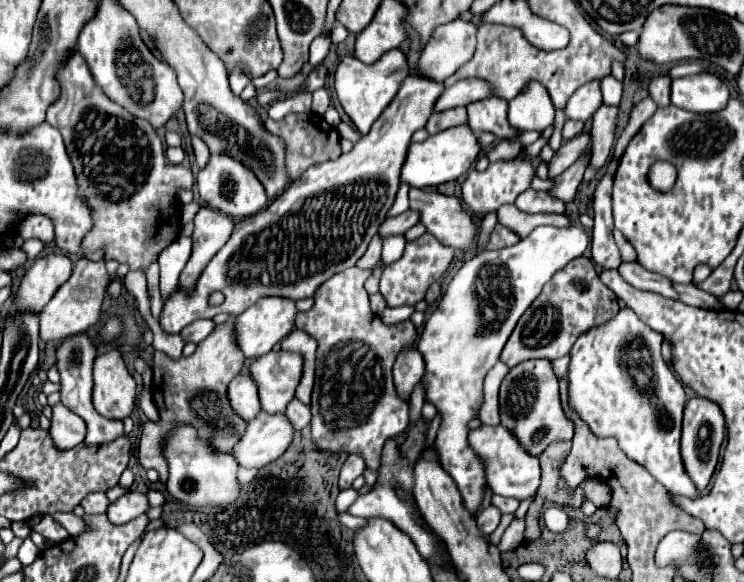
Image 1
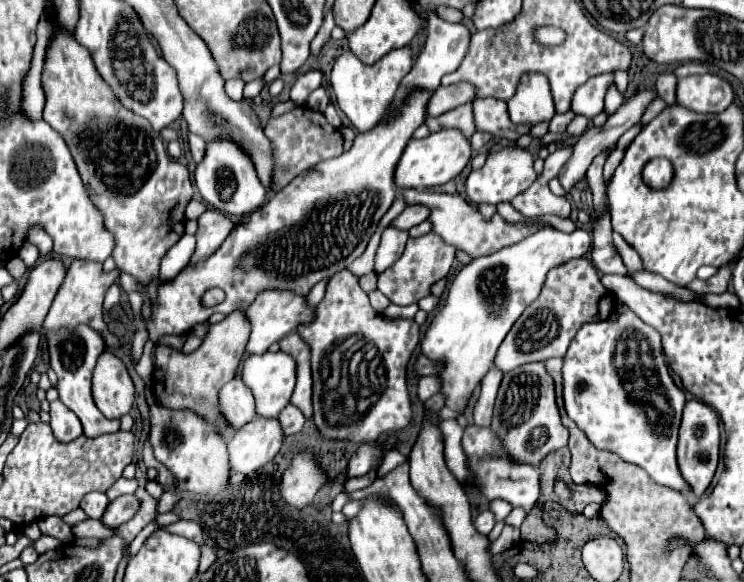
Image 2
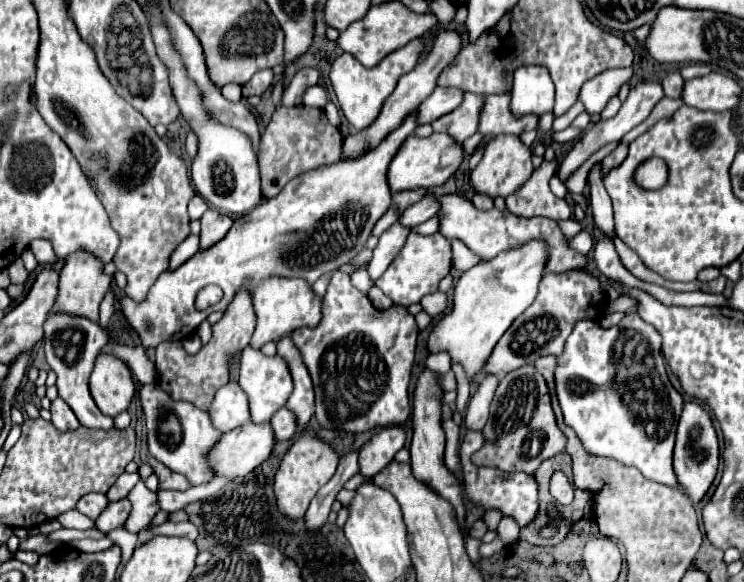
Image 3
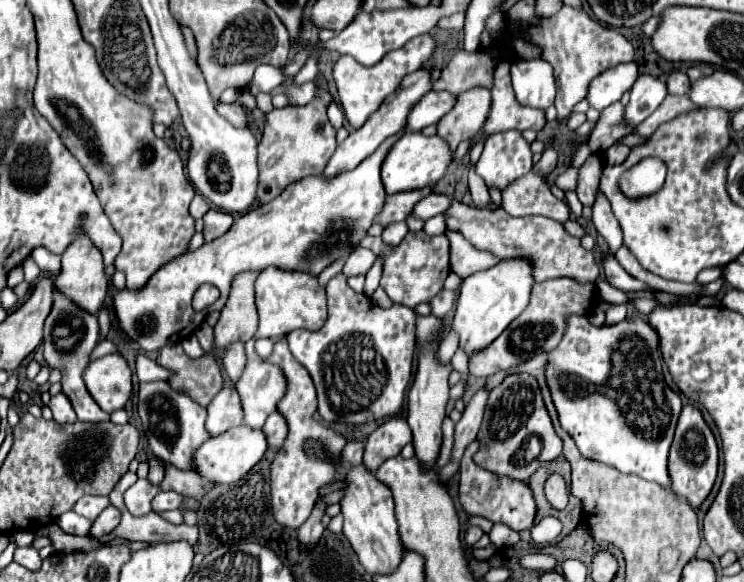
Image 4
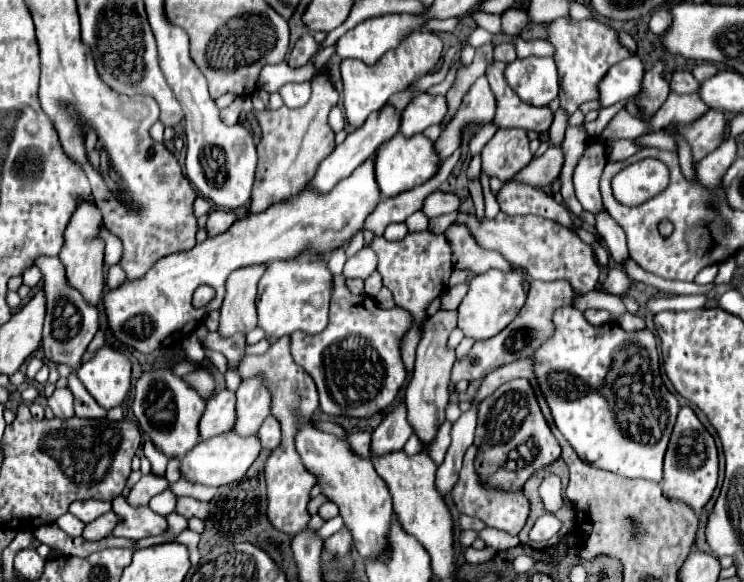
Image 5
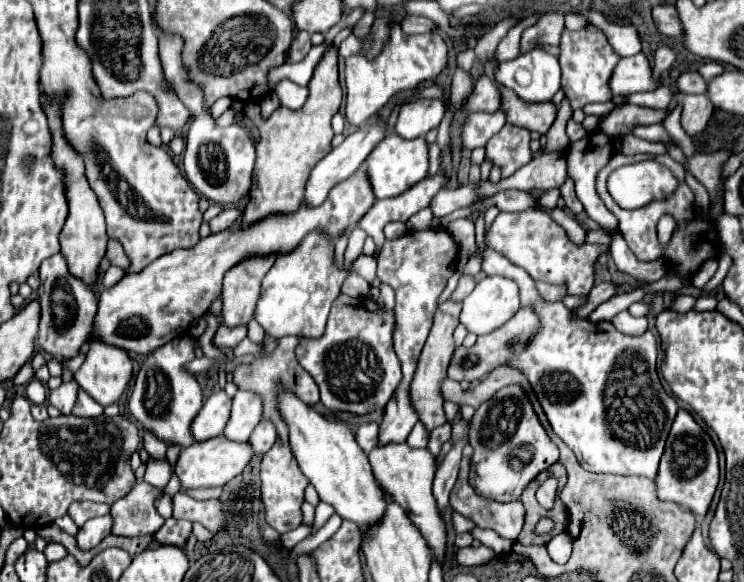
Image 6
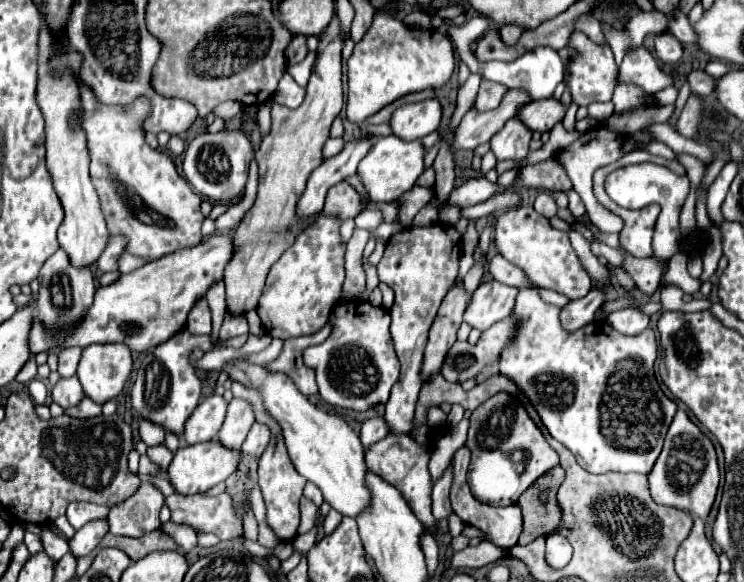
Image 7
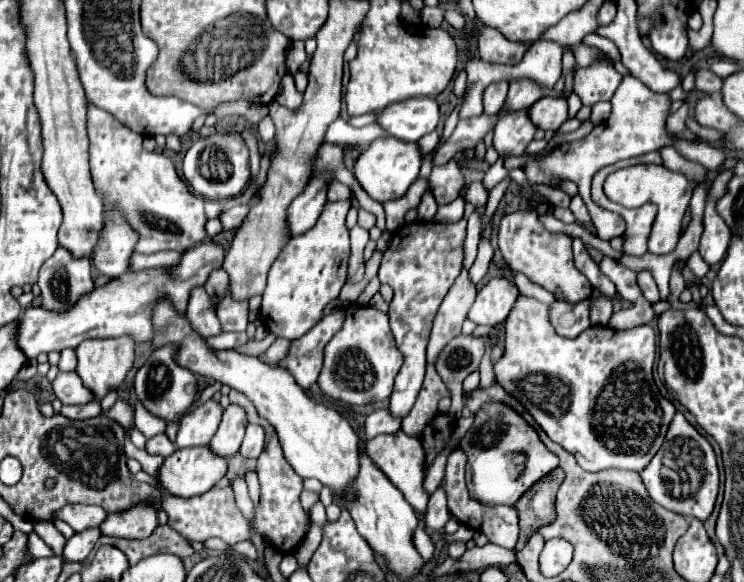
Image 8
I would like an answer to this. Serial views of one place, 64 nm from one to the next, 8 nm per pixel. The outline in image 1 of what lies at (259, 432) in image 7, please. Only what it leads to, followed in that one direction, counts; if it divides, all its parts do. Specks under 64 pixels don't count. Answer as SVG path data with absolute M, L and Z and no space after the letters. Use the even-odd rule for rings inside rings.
M296 398L288 404L288 408L286 408L286 412L284 412L284 414L286 414L286 416L288 416L288 420L292 422L294 430L302 430L302 428L306 428L306 426L310 424L310 420L312 420L310 406L300 404L300 400L296 400Z

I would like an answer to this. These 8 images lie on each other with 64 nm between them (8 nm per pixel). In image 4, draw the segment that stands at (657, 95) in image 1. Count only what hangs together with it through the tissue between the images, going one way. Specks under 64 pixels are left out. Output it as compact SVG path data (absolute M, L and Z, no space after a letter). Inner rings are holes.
M674 70L674 72L670 72L670 76L666 80L666 86L668 86L668 94L672 94L672 96L684 96L684 94L688 94L690 80L688 80L688 76L684 72Z

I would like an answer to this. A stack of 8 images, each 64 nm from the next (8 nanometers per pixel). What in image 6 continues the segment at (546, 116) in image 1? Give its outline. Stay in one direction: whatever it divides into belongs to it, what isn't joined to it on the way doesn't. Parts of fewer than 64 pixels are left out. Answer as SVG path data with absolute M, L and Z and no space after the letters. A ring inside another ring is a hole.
M542 50L520 54L500 64L496 80L514 90L524 102L550 102L560 90L558 58Z

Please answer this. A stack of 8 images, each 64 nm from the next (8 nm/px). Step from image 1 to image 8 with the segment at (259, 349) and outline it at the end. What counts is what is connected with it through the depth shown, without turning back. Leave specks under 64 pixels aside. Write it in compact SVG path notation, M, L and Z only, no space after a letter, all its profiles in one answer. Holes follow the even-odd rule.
M348 202L326 204L318 222L308 232L292 238L272 264L260 306L260 318L268 332L288 340L300 338L312 324L318 324L318 320L324 318L324 308L338 298L340 288L346 282L350 254L348 230L344 226L348 210Z

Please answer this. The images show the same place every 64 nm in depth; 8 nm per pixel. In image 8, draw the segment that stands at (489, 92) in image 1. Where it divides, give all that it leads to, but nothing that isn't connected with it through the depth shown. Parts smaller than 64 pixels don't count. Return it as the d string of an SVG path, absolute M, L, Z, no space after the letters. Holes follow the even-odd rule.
M412 98L390 104L378 114L378 124L394 138L418 142L430 134L440 120L438 102L434 98Z

